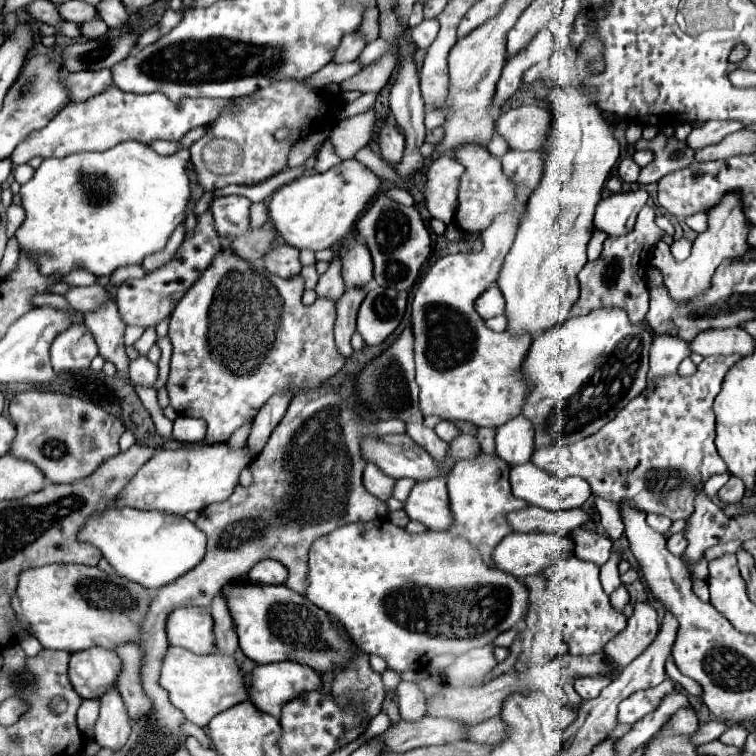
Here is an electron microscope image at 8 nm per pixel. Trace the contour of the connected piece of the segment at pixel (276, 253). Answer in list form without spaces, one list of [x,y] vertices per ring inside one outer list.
[[[279,245],[275,247],[269,257],[265,257],[265,267],[269,273],[289,279],[301,273],[301,261],[299,261],[299,251],[293,249],[291,245]]]

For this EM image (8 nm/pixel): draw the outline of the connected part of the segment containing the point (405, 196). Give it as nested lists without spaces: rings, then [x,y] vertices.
[[[389,189],[387,191],[387,195],[393,199],[393,201],[397,201],[399,205],[407,205],[407,207],[411,207],[413,205],[413,197],[409,195],[409,191],[405,191],[405,189]]]

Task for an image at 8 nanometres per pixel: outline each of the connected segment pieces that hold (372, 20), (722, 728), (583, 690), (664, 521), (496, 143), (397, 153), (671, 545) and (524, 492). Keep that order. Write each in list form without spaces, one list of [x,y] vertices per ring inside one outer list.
[[[373,7],[365,9],[365,17],[363,17],[363,23],[361,23],[359,29],[367,37],[367,41],[377,39],[377,35],[379,35],[379,11],[373,9]]]
[[[711,719],[707,723],[701,723],[697,727],[697,731],[693,733],[693,745],[699,747],[703,743],[711,743],[711,741],[719,739],[727,729],[729,729],[729,725],[723,723],[723,721],[719,721],[719,719]]]
[[[581,677],[581,679],[575,681],[575,691],[581,695],[581,699],[593,699],[609,683],[611,683],[611,679],[589,679],[589,677]]]
[[[647,515],[647,523],[649,523],[649,527],[653,527],[659,535],[667,535],[669,533],[669,529],[671,529],[671,519],[669,517],[665,517],[665,515]]]
[[[493,135],[493,137],[491,137],[491,141],[489,141],[489,145],[487,145],[487,149],[489,149],[493,155],[501,157],[501,155],[503,155],[503,153],[509,149],[509,145],[503,141],[503,137]]]
[[[383,125],[381,133],[379,133],[379,145],[381,145],[381,157],[387,163],[397,165],[403,157],[403,149],[405,149],[405,139],[401,135],[401,131],[397,131],[395,127]]]
[[[675,533],[667,539],[667,549],[675,555],[675,557],[681,557],[683,551],[685,551],[685,537],[683,533]]]
[[[523,463],[511,469],[511,491],[517,499],[551,511],[581,507],[591,497],[591,487],[585,479],[551,477],[533,463]]]

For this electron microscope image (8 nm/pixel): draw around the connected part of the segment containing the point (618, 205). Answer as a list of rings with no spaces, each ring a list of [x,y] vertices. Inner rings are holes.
[[[645,187],[621,189],[619,193],[603,197],[595,209],[595,225],[607,231],[607,235],[629,233],[635,225],[639,211],[647,203],[647,197],[649,193]]]

